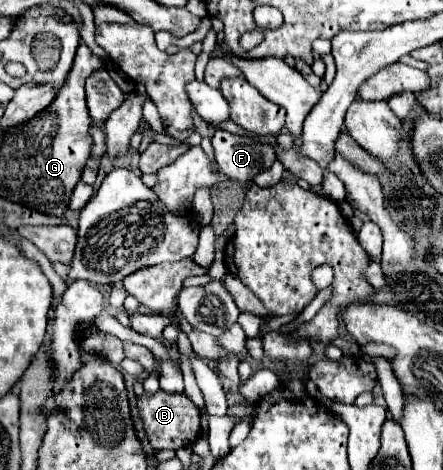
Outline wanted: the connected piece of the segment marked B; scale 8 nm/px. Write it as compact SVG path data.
M144 393L144 397L138 399L138 409L140 417L144 419L144 429L146 437L150 439L152 447L156 451L160 449L180 449L196 441L200 433L200 411L198 407L186 397L186 395L176 395L176 393Z

